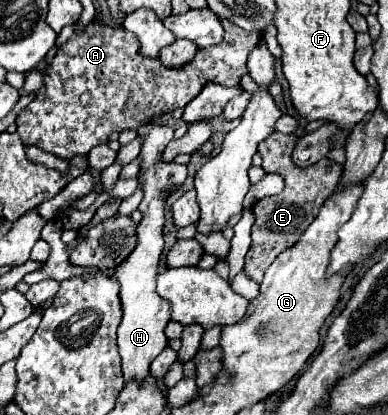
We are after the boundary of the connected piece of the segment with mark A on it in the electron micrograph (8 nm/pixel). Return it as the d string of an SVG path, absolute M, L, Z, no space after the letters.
M221 20L223 24L223 42L211 48L199 48L193 60L181 68L169 68L159 58L147 58L139 52L141 44L135 34L127 30L111 28L105 24L87 24L83 32L75 32L55 54L49 66L43 72L43 86L37 98L17 116L17 134L25 146L37 146L43 152L51 152L59 158L85 156L91 148L99 144L107 144L109 134L115 130L137 130L143 124L153 122L155 118L173 112L177 108L185 108L205 84L215 82L221 86L237 86L241 76L247 74L247 58L251 50L261 42L261 32L247 32L235 26L229 20Z

